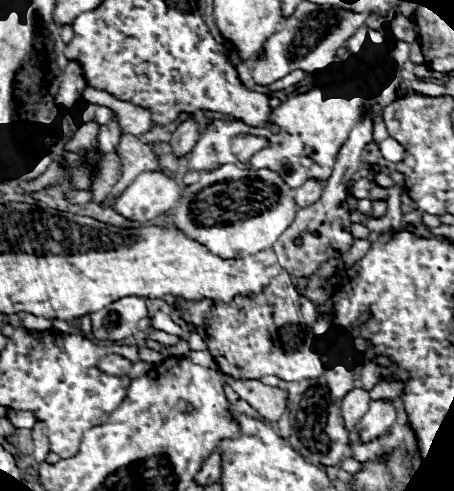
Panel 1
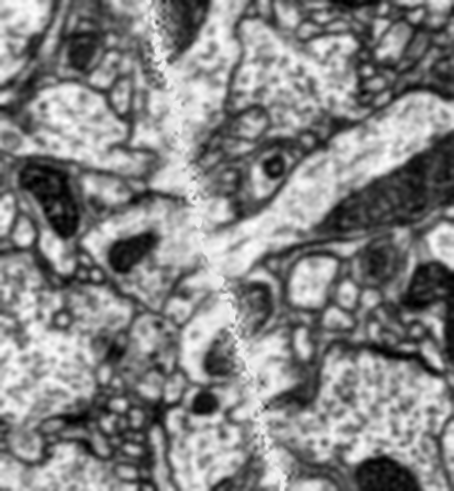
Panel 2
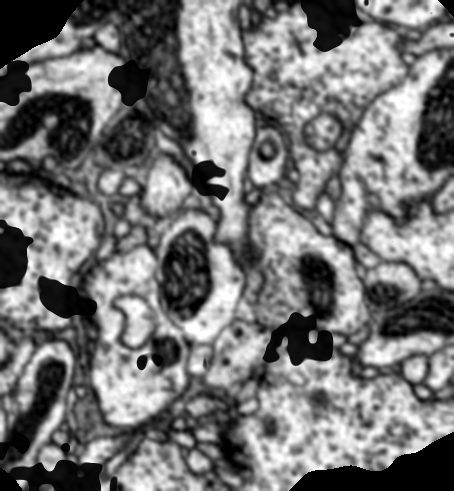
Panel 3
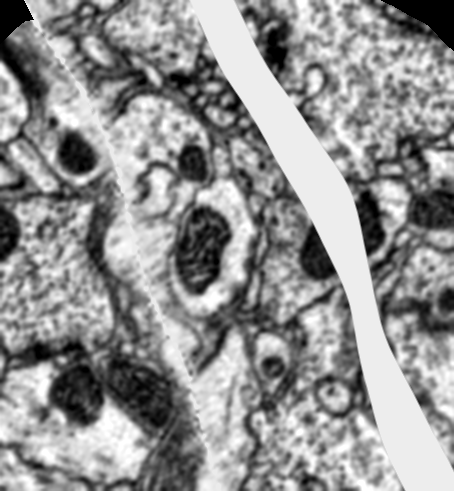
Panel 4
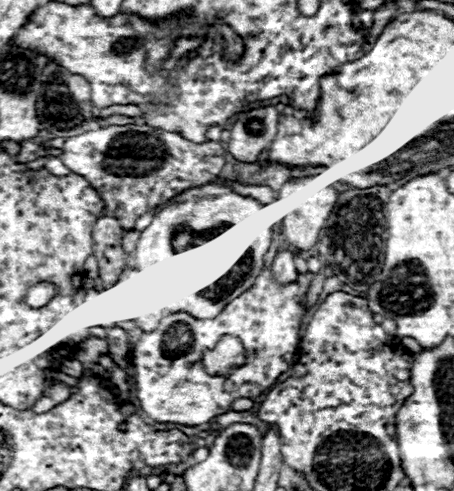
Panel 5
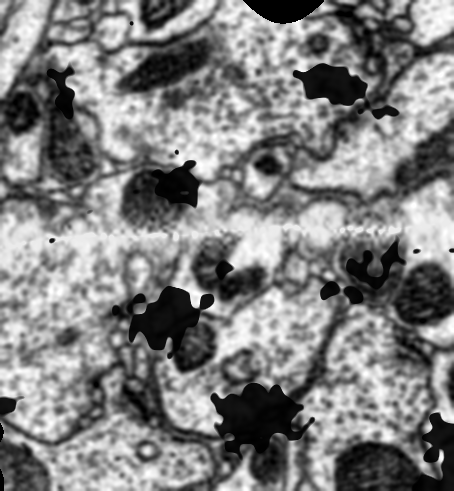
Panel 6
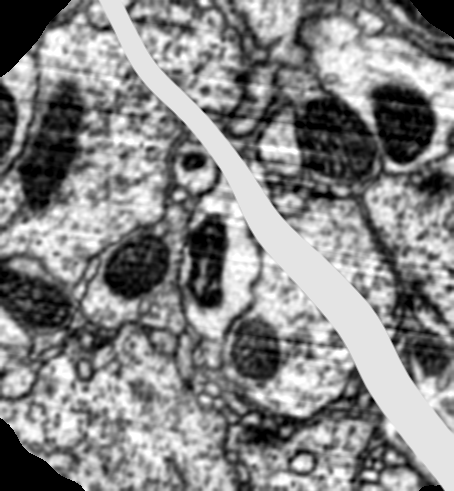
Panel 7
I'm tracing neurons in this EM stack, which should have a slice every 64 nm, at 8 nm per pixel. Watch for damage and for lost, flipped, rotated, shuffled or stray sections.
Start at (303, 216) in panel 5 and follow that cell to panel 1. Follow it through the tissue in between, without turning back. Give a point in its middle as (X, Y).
(151, 193)

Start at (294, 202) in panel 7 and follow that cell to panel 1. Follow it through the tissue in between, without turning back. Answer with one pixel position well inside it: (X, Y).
(183, 141)

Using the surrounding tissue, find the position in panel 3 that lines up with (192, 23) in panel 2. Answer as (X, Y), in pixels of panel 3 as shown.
(430, 108)

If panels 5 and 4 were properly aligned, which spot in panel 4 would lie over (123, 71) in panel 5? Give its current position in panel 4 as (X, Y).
(425, 289)

